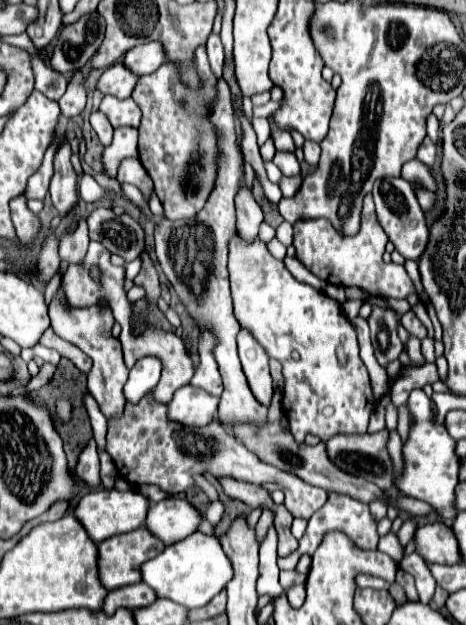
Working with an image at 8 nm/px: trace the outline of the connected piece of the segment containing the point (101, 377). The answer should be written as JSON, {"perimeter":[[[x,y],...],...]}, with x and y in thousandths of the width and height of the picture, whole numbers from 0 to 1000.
{"perimeter":[[[124,464],[116,470],[107,490],[103,490],[103,502],[107,502],[107,515],[112,515],[116,531],[129,541],[163,550],[176,563],[185,563],[202,576],[202,586],[189,595],[189,624],[202,634],[202,640],[210,643],[215,659],[227,666],[227,672],[258,669],[262,659],[266,659],[266,646],[270,646],[266,634],[262,634],[262,618],[275,605],[275,589],[270,589],[266,573],[262,573],[258,547],[249,541],[240,541],[240,518],[245,518],[240,499],[236,496],[215,496],[210,490],[155,493],[142,483],[137,467]]]}

